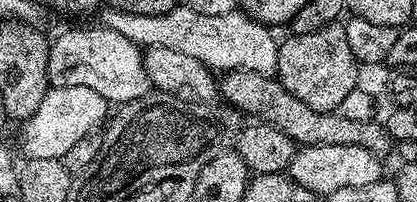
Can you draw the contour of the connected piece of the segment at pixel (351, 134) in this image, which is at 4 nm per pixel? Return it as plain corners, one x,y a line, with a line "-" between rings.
223,72
219,76
219,94
226,105
236,108
238,112
254,121
275,126
275,130
283,130
283,134
287,134
287,138
291,138
298,146
363,146
363,150
371,150
371,154
382,158
388,157
388,152
391,152
389,131
376,119
355,122
337,110
311,110
311,106
299,102
299,98
295,98
274,77
254,72

